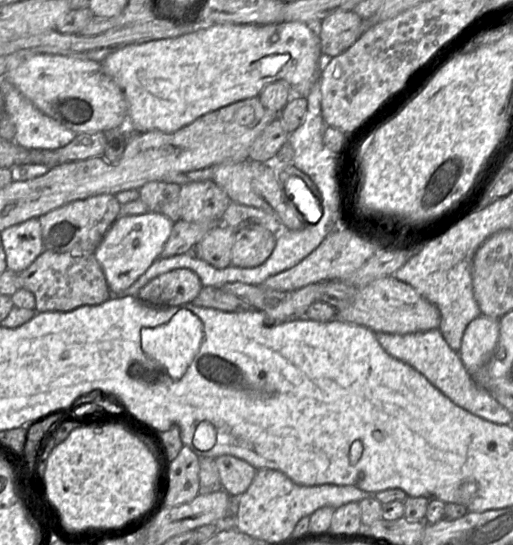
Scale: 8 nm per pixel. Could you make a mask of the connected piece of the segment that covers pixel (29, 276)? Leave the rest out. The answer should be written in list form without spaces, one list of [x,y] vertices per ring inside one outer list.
[[[45,250],[18,276],[20,288],[29,290],[35,296],[36,313],[69,312],[81,306],[100,305],[112,296],[94,253],[56,253]]]

